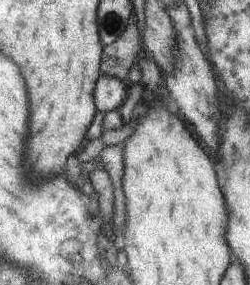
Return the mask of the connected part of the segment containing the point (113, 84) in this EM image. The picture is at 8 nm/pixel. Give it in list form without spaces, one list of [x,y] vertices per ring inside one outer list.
[[[100,75],[94,91],[96,110],[100,113],[119,110],[128,97],[128,88],[128,83],[120,81],[116,77]]]

